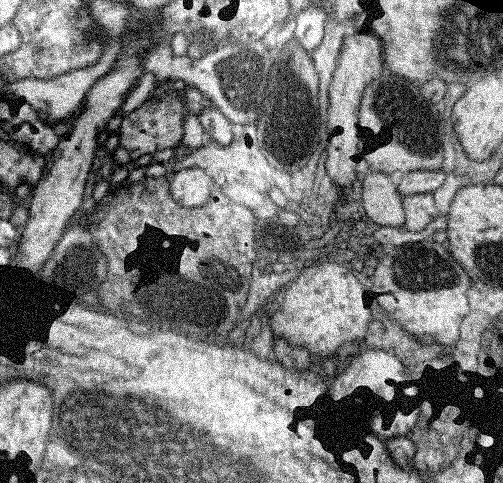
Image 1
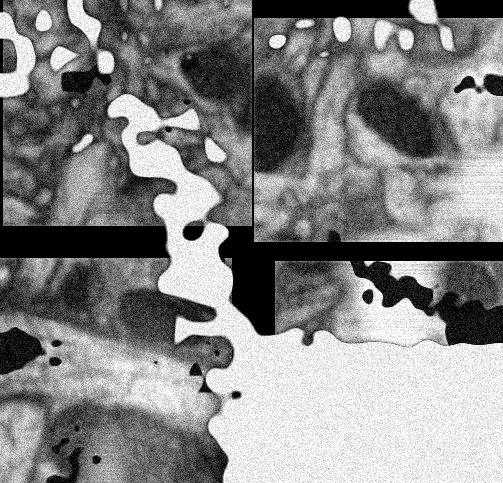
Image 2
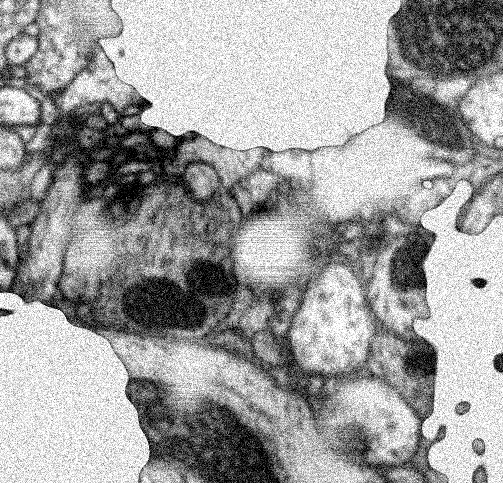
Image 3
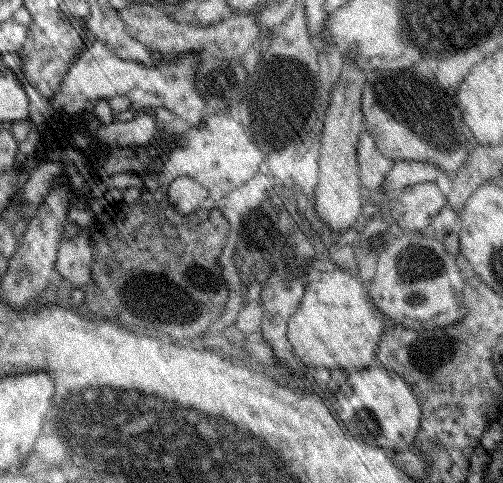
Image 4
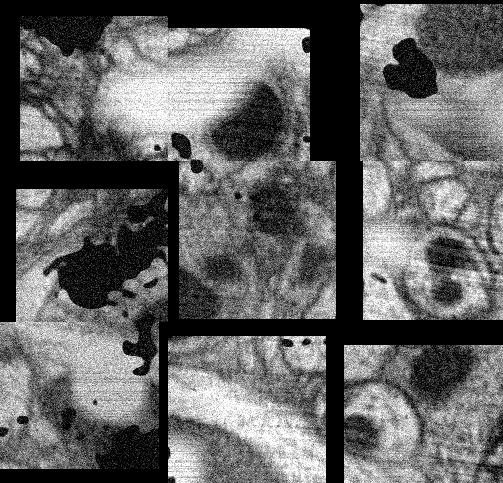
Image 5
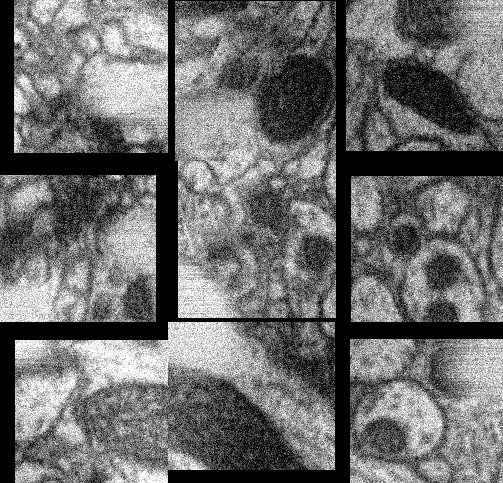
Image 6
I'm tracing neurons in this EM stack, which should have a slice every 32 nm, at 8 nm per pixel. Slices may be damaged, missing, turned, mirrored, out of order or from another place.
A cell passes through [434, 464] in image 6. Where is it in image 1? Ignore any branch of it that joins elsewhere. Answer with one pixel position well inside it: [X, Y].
[401, 449]

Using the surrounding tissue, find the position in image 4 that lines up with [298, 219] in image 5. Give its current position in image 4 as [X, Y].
[278, 239]

